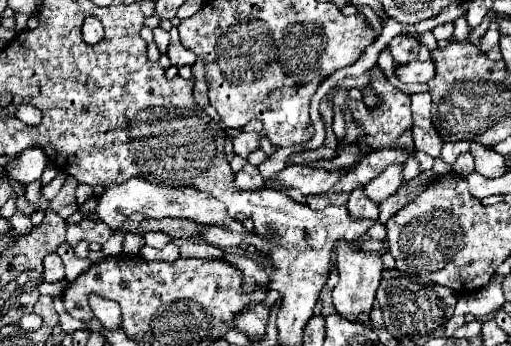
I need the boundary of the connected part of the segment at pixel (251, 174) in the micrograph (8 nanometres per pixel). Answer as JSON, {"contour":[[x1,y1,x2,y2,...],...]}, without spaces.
{"contour":[[245,165,239,173,235,173,235,187,243,189,243,191,253,191,253,189,261,189,265,185,265,179,261,177,259,169,253,165]]}

